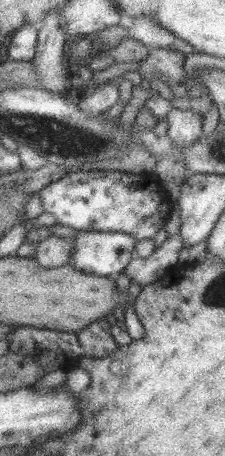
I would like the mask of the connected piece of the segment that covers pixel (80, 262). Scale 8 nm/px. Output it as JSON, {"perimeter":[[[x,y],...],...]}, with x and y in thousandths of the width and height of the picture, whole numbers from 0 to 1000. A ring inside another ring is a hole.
{"perimeter":[[[373,504],[324,515],[311,531],[320,531],[320,555],[293,579],[409,603],[520,607],[551,590],[551,581],[569,581],[569,572],[600,561],[596,522],[556,511]]]}

